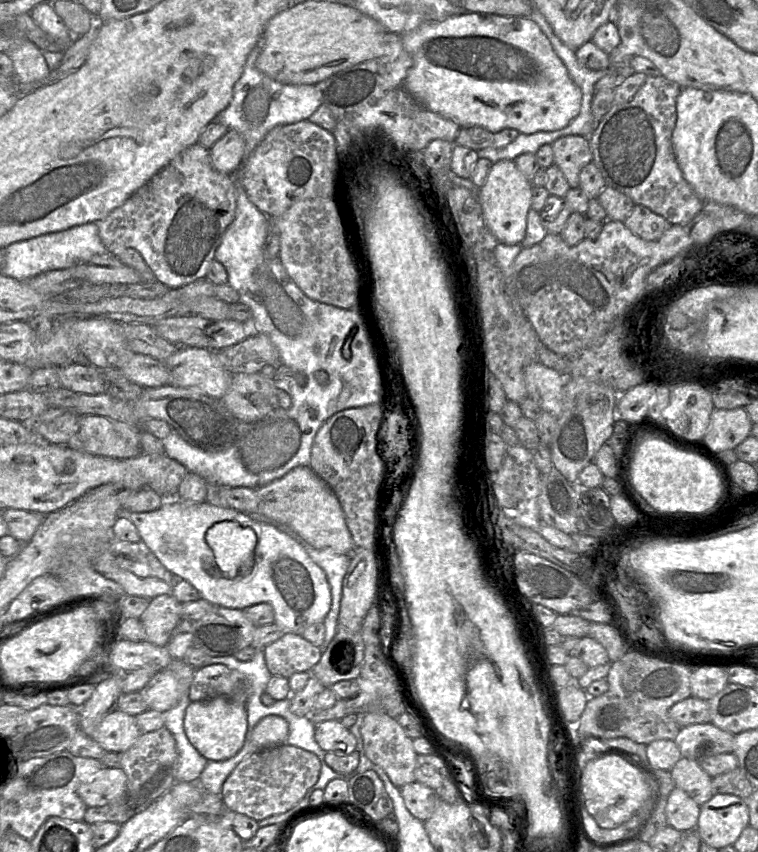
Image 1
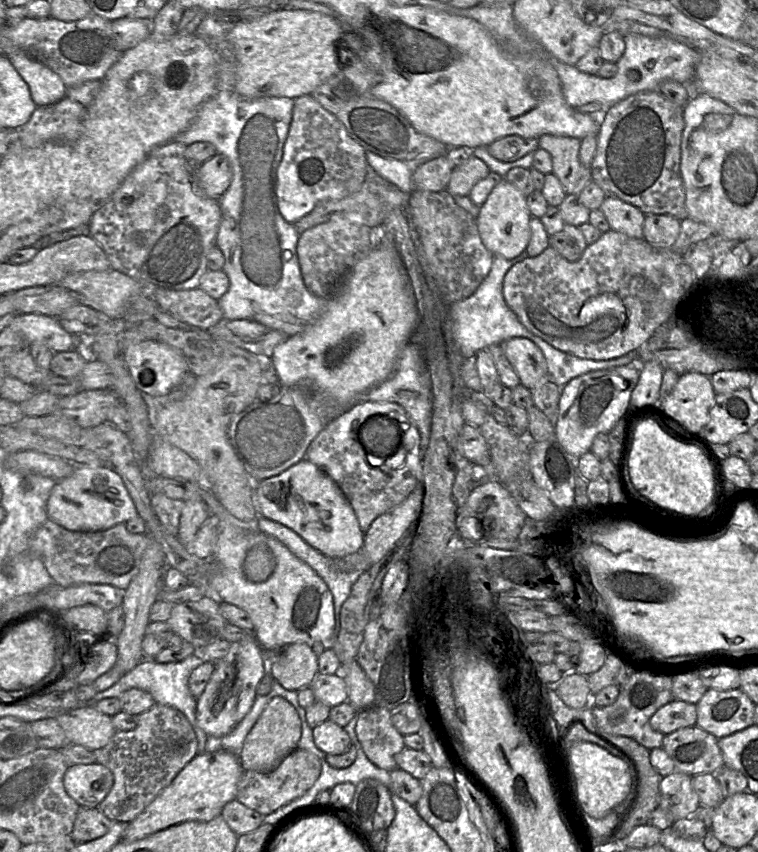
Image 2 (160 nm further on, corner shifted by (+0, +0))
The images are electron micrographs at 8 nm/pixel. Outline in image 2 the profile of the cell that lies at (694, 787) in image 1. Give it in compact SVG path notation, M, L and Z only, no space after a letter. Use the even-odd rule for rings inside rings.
M673 772L660 782L659 807L669 812L674 821L687 817L700 806L692 777L682 772Z

